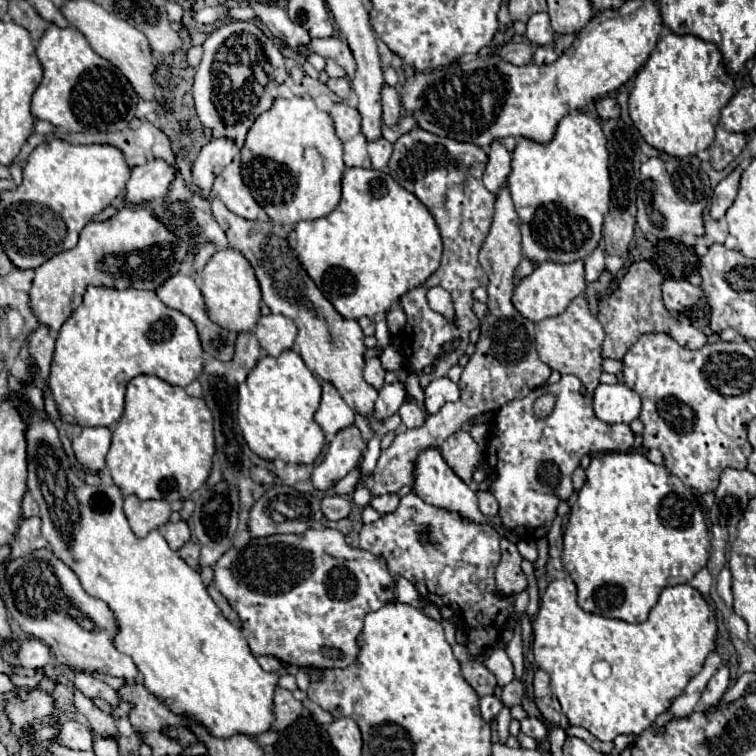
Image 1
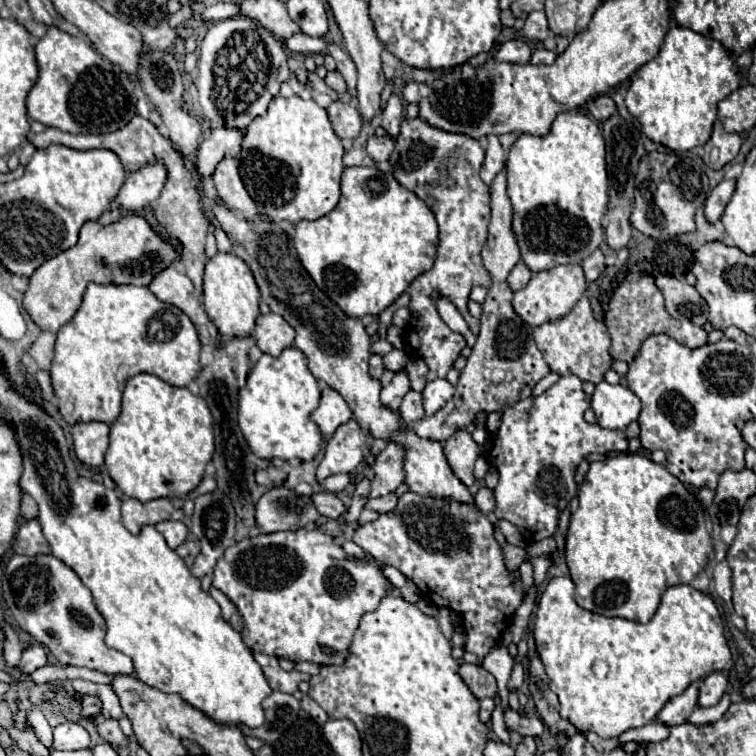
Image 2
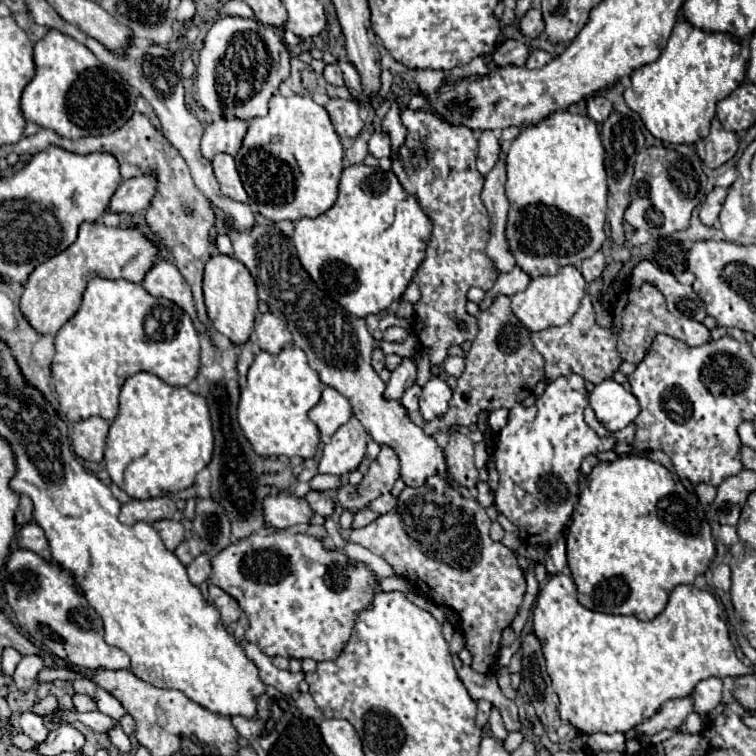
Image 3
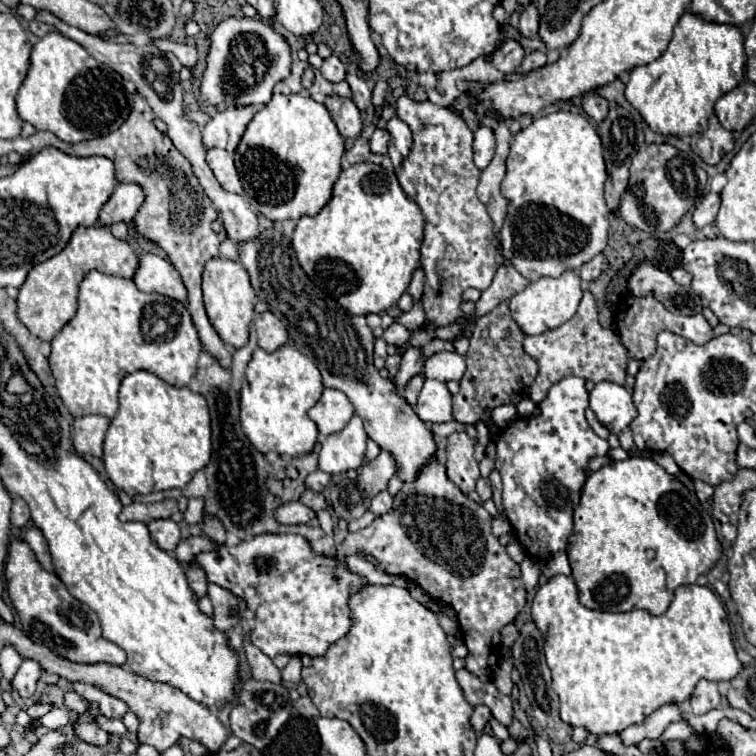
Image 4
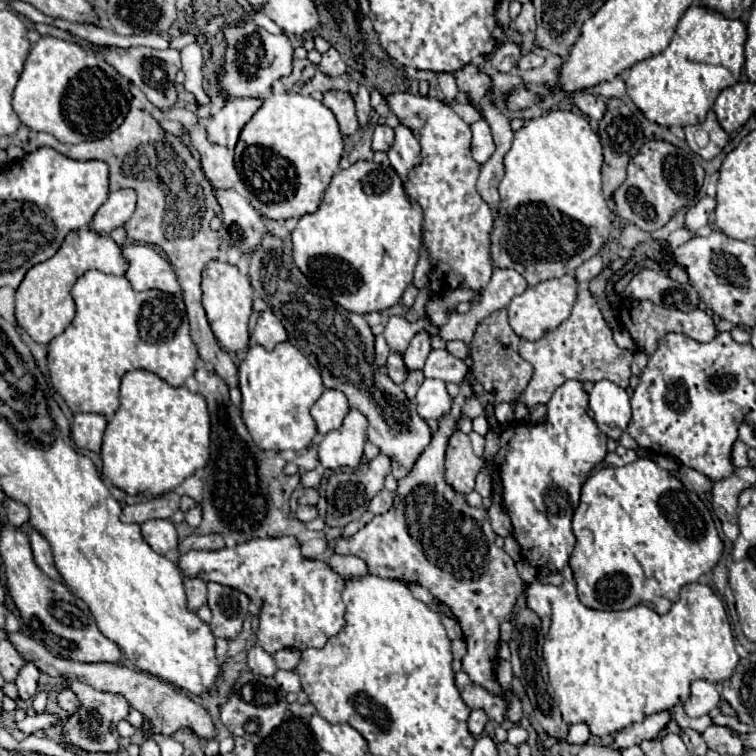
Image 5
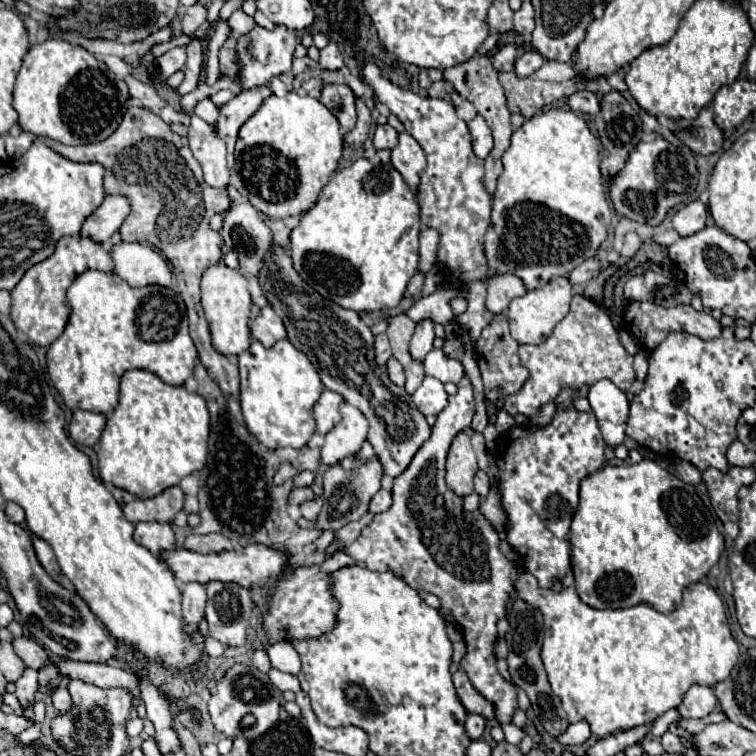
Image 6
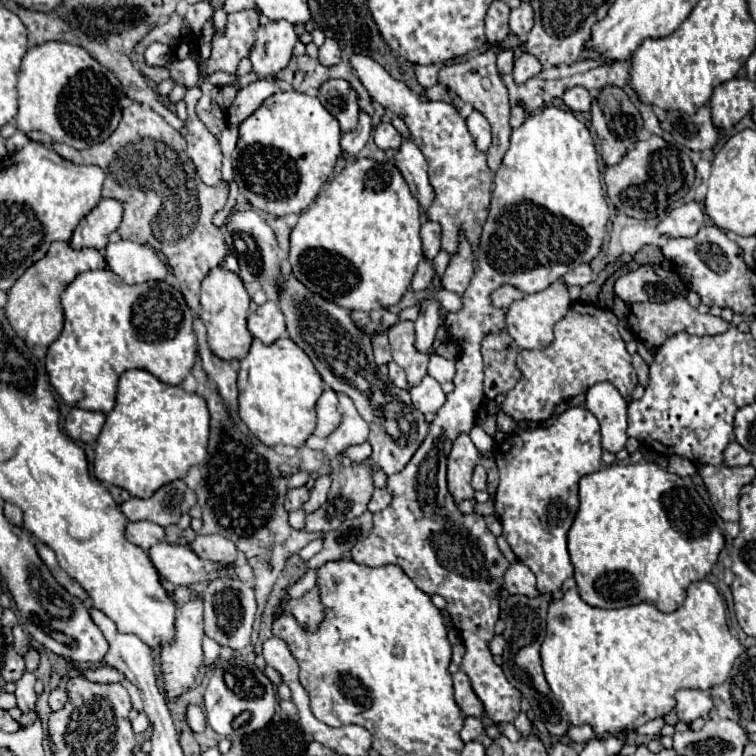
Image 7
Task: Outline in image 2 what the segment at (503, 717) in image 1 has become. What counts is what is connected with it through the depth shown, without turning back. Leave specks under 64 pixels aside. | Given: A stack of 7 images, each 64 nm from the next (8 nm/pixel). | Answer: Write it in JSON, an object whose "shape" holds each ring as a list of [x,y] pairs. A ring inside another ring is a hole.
{"shape":[[[504,644],[496,646],[490,654],[486,654],[486,658],[482,660],[482,666],[494,674],[494,678],[498,680],[498,694],[501,698],[502,710],[506,712],[509,706],[508,696],[508,680],[510,680],[510,674],[512,674],[514,660],[510,658],[508,650]]]}

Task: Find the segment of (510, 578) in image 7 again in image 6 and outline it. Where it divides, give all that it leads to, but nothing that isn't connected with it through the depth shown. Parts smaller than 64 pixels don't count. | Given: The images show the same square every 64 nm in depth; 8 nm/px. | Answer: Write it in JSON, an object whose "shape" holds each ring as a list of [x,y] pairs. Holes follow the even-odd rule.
{"shape":[[[528,572],[518,574],[516,592],[544,616],[546,636],[542,644],[542,662],[546,666],[552,690],[562,702],[568,724],[586,720],[592,734],[598,738],[646,724],[662,716],[666,710],[680,706],[692,684],[698,682],[704,686],[714,686],[722,682],[738,660],[738,652],[734,648],[726,648],[726,642],[736,640],[730,634],[724,602],[716,590],[704,582],[690,584],[684,590],[682,604],[670,614],[660,614],[650,604],[636,604],[624,610],[596,610],[578,598],[574,586],[562,588],[560,592],[540,588],[538,580]]]}

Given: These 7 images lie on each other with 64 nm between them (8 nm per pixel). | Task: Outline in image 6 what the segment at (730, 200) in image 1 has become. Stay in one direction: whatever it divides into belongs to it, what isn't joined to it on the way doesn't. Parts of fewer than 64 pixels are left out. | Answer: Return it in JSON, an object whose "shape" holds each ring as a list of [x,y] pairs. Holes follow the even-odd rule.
{"shape":[[[696,200],[684,206],[672,220],[674,230],[678,230],[682,236],[692,236],[698,230],[706,228],[708,224],[708,204]]]}

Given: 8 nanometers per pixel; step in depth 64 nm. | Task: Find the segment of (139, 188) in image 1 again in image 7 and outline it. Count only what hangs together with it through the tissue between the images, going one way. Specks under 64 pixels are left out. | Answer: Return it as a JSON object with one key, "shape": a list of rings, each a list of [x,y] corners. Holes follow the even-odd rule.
{"shape":[[[114,198],[100,200],[100,204],[80,220],[76,232],[72,234],[70,244],[74,248],[84,248],[84,246],[96,250],[106,248],[110,232],[114,232],[122,222],[122,214],[124,214],[124,204],[120,200]]]}

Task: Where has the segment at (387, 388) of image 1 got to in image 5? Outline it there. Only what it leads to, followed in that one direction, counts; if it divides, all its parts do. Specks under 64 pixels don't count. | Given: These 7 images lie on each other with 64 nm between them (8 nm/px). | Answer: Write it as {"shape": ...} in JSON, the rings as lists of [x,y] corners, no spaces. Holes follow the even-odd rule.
{"shape":[[[418,332],[418,334],[412,338],[408,350],[404,352],[406,372],[422,370],[428,354],[430,354],[430,336],[428,336],[428,332]]]}

